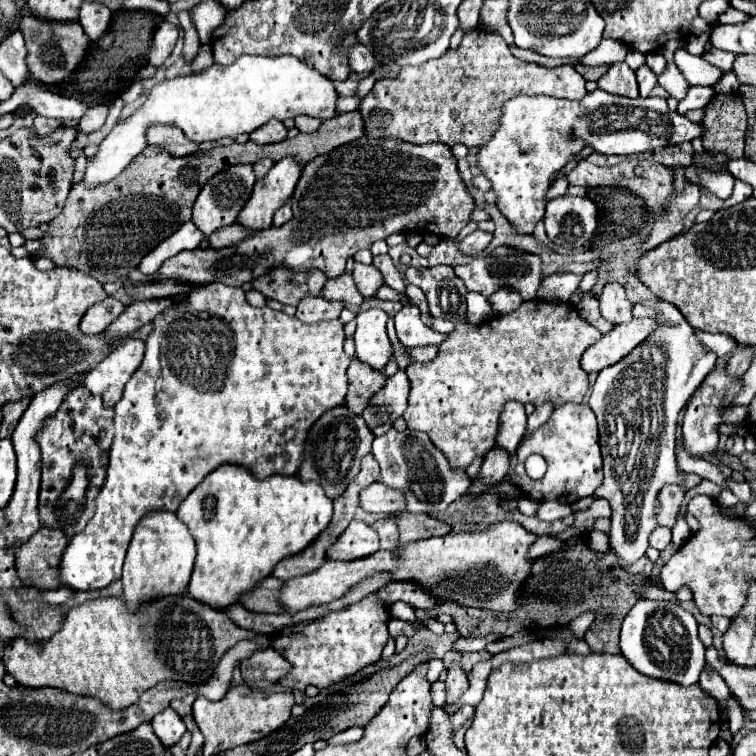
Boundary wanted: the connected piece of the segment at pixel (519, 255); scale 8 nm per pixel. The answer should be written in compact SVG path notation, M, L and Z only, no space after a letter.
M499 245L487 257L475 257L467 265L457 265L455 273L459 279L463 279L469 291L481 293L485 297L493 295L495 291L503 287L509 287L509 289L519 291L525 301L531 301L537 297L537 289L541 285L541 257L535 253L527 253L515 247L509 247L509 245Z

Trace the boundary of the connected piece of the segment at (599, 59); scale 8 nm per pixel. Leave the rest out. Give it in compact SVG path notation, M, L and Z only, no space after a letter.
M603 39L599 47L593 53L587 53L581 63L583 65L611 65L617 61L625 61L629 47L625 43L619 43L617 39Z

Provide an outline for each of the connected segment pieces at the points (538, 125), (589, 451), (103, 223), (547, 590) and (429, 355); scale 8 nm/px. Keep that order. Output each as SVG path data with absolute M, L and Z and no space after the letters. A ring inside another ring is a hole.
M551 95L513 97L505 101L497 131L489 143L479 147L477 167L491 181L491 191L497 195L497 209L521 229L533 233L533 227L545 215L545 195L555 175L585 147L573 135L573 123L581 119L581 101L553 99Z
M563 403L561 407L557 407L551 415L551 419L547 423L543 423L537 431L533 431L533 435L527 435L521 445L517 447L517 465L515 465L515 473L511 475L511 483L521 491L523 497L529 497L529 499L535 499L537 503L543 503L543 501L561 501L561 503L575 503L583 497L589 497L593 495L593 491L601 485L603 481L603 473L601 473L601 453L599 453L599 435L597 435L597 421L595 421L595 415L593 411L585 405L585 403ZM529 455L541 455L545 461L547 461L547 473L539 479L539 481L533 481L527 473L525 473L525 459Z
M351 111L335 115L333 119L325 119L313 133L299 133L295 139L283 139L281 143L233 143L225 147L213 147L205 153L197 151L185 157L171 157L159 147L147 145L147 149L137 155L137 159L133 159L129 167L117 175L117 179L97 187L85 187L83 181L73 185L63 211L49 223L47 233L43 233L39 239L43 247L31 253L31 259L47 257L55 265L81 269L101 283L129 279L129 273L139 267L141 259L153 247L157 247L157 243L191 219L191 207L209 177L231 163L253 165L263 157L279 161L287 155L293 155L299 163L309 163L321 153L329 153L339 145L359 139L363 135L361 121L361 113Z
M575 535L565 541L563 551L555 551L543 555L531 563L531 573L527 575L525 583L521 585L521 595L517 597L517 609L511 613L485 613L485 609L475 607L461 607L457 603L443 603L439 613L447 613L453 617L457 631L461 637L485 637L489 633L505 633L513 635L513 631L523 631L529 627L565 627L571 619L581 615L583 611L595 609L597 621L587 629L587 643L593 651L605 653L619 653L619 629L621 619L627 611L639 601L639 597L629 587L633 581L649 583L641 575L629 575L625 569L619 567L615 553L597 555L589 547L589 541L583 541L583 535ZM607 609L613 613L607 617Z
M427 345L427 347L415 347L415 349L405 349L405 353L413 359L413 361L429 361L437 355L437 347L435 345Z

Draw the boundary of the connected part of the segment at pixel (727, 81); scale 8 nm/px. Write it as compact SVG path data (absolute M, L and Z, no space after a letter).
M733 71L725 73L721 77L721 81L713 85L713 89L715 89L715 93L739 93L739 83L737 83L737 77L733 75Z

